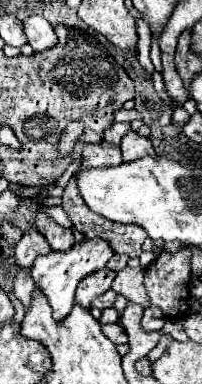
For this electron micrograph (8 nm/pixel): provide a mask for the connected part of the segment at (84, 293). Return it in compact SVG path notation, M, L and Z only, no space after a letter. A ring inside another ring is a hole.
M99 269L97 273L91 273L89 277L85 277L85 281L81 281L81 285L77 287L77 295L75 295L77 305L91 307L91 301L95 297L111 289L113 279L115 279L115 273L109 269Z

